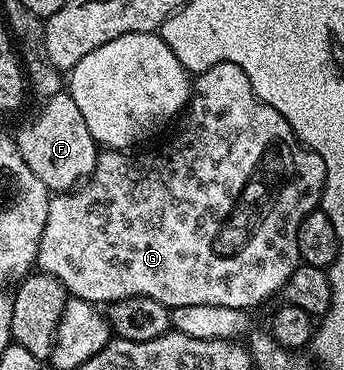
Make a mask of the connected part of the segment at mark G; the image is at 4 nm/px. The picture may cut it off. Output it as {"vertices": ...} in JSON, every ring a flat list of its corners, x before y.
{"vertices":[[216,63,211,69,200,72,192,80,189,105,176,124,177,132,158,151,145,151,142,155,105,149,98,154,92,175,71,191,54,194,47,209,47,225,43,225,43,237,39,241,36,266,42,272,58,279,72,298,82,299,94,305,117,303,130,295,142,295,159,301,170,309,179,305,223,305,231,309,257,307,264,299,284,288,285,282,295,273,301,263,299,253,299,225,303,217,318,210,321,190,325,187,325,166,323,157,298,139,287,125,283,113,271,109,251,89,247,73,239,65]]}

